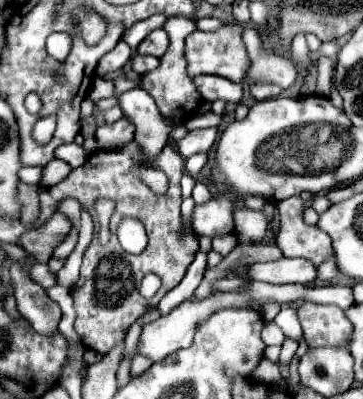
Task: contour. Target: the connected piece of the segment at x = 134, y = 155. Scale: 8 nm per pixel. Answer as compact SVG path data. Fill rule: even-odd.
M129 142L121 150L115 150L115 152L99 150L91 154L83 166L72 170L59 184L49 186L49 188L39 188L39 204L41 204L39 218L37 218L39 222L45 222L45 218L49 218L55 212L57 202L67 196L77 198L93 216L95 236L83 254L81 274L79 274L77 284L71 290L71 296L73 296L75 312L77 312L75 332L79 334L83 346L95 350L97 354L107 354L117 340L123 340L127 328L137 318L141 318L149 308L157 306L159 300L181 282L187 266L195 258L195 252L199 248L197 236L192 229L187 229L181 224L181 214L179 214L179 206L181 206L179 180L183 176L183 164L185 160L173 150L173 144L167 144L153 164L145 164L141 160L141 152L137 150L137 144ZM135 168L155 168L167 174L169 178L167 204L165 204L165 194L155 194L135 174ZM99 198L111 198L115 202L115 212L109 224L111 240L105 246L97 238L99 216L95 210L95 202ZM123 218L137 218L143 222L147 236L149 236L149 244L141 254L129 254L121 248L117 240L117 226L121 224ZM151 272L163 278L163 284L153 298L145 300L139 296L139 284L141 284L141 278Z

